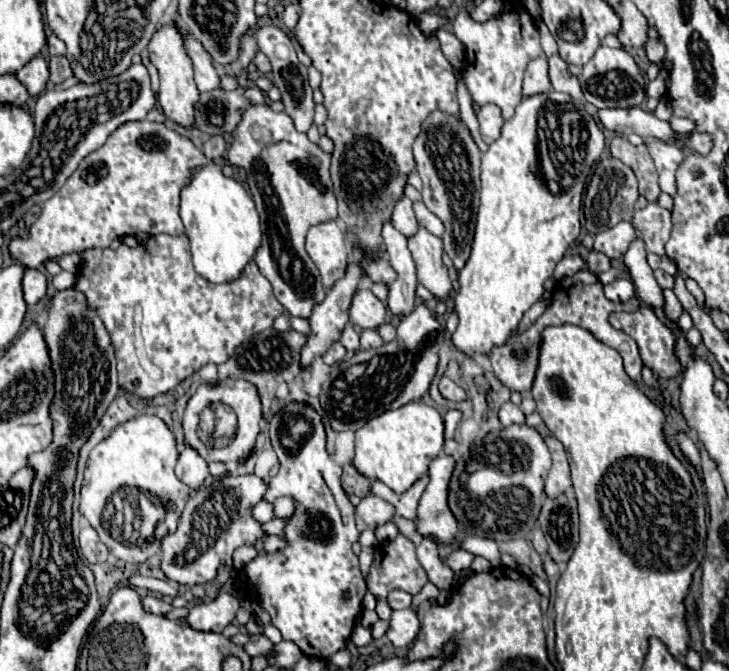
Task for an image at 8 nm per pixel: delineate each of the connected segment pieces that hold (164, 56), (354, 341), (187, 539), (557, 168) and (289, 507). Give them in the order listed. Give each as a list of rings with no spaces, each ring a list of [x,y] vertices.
[[[162,24],[158,28],[158,32],[154,34],[154,38],[150,40],[148,52],[150,52],[150,62],[156,66],[158,78],[160,78],[160,90],[158,90],[160,110],[174,124],[178,124],[182,128],[192,128],[194,126],[194,104],[198,102],[200,92],[196,88],[192,68],[190,68],[190,58],[186,56],[182,36],[176,30],[176,26]]]
[[[346,324],[344,332],[342,332],[342,336],[340,336],[340,344],[342,344],[346,350],[350,350],[350,352],[356,352],[356,350],[360,348],[360,336],[354,332],[352,324]]]
[[[226,476],[214,480],[210,486],[200,488],[188,500],[178,528],[174,534],[168,534],[162,540],[162,562],[160,568],[168,580],[174,580],[184,586],[206,584],[218,572],[220,564],[232,566],[232,552],[238,546],[254,544],[258,538],[266,538],[260,530],[260,524],[252,518],[252,508],[262,500],[266,484],[250,476]]]
[[[544,92],[542,96],[530,96],[530,100],[522,100],[516,108],[516,114],[504,122],[500,138],[490,146],[490,150],[482,156],[482,192],[480,192],[480,208],[478,208],[478,220],[476,220],[476,232],[474,232],[474,242],[472,242],[472,252],[470,258],[466,260],[464,268],[458,270],[458,292],[454,296],[452,310],[458,316],[458,328],[452,334],[452,344],[464,352],[466,356],[474,354],[490,354],[494,346],[504,346],[512,332],[518,328],[524,312],[542,298],[544,294],[544,282],[552,276],[556,264],[562,260],[564,252],[568,246],[578,238],[580,234],[580,206],[582,206],[582,192],[584,192],[584,182],[590,172],[590,166],[600,158],[604,150],[604,136],[598,128],[598,122],[584,110],[582,102],[574,102],[570,96],[562,92]]]
[[[276,498],[272,506],[274,506],[274,518],[288,518],[290,512],[294,512],[294,500],[290,498]]]

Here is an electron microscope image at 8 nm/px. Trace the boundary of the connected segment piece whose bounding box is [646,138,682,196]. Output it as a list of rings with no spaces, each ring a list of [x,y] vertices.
[[[658,138],[646,140],[646,146],[648,146],[648,152],[660,174],[660,190],[668,192],[672,196],[674,194],[674,176],[676,176],[678,166],[682,164],[682,152],[678,152],[678,148],[674,144],[658,140]]]

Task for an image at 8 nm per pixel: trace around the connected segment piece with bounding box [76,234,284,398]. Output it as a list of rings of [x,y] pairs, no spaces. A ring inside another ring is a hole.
[[[186,234],[150,236],[148,242],[142,242],[136,248],[124,244],[118,250],[90,248],[82,252],[82,258],[84,268],[78,272],[76,290],[82,290],[88,306],[96,310],[110,334],[118,360],[120,386],[140,398],[154,398],[172,390],[202,364],[226,362],[238,346],[250,340],[250,336],[270,328],[272,322],[284,314],[282,304],[276,300],[270,282],[260,274],[256,262],[250,262],[246,272],[234,280],[234,284],[206,284],[206,280],[194,272]]]

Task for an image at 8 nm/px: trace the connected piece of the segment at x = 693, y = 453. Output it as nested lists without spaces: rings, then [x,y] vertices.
[[[680,432],[680,434],[676,434],[674,436],[674,440],[676,440],[676,444],[678,444],[678,448],[680,448],[680,452],[682,452],[682,456],[696,468],[696,472],[698,472],[698,476],[702,478],[702,468],[700,468],[700,452],[698,452],[698,448],[696,448],[696,444],[694,444],[694,440],[690,440],[690,436],[686,434],[686,432]]]

